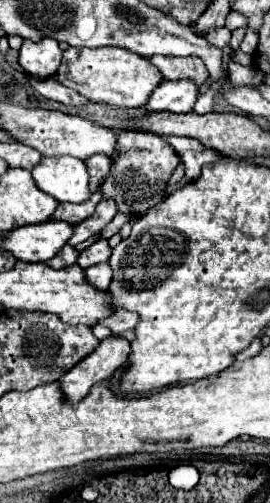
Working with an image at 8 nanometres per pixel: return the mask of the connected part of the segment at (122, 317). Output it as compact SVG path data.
M115 308L113 316L101 320L99 324L111 328L113 334L123 334L127 330L133 330L137 326L137 316L133 312L127 312L127 310L121 310L121 308Z

